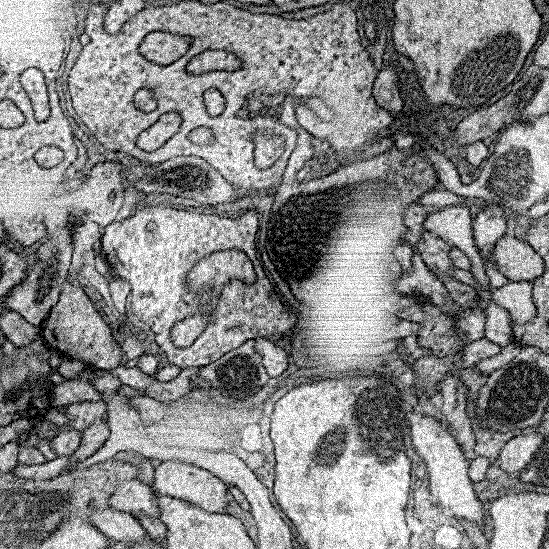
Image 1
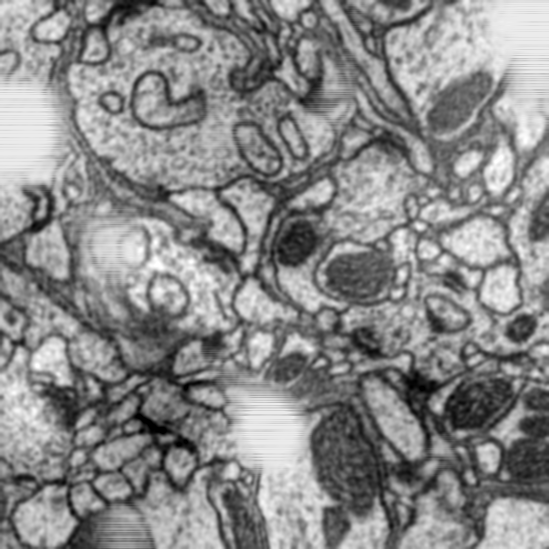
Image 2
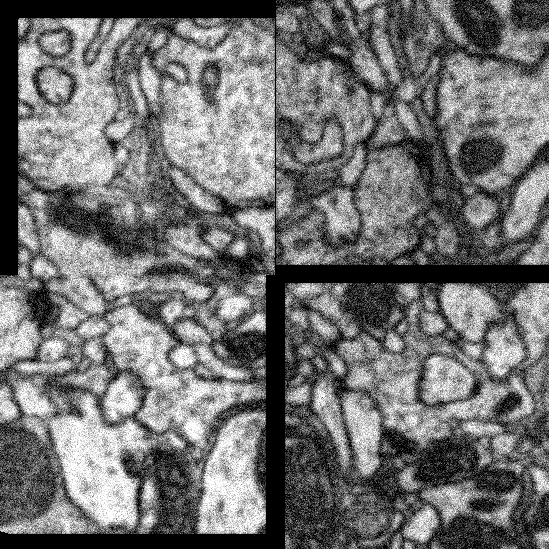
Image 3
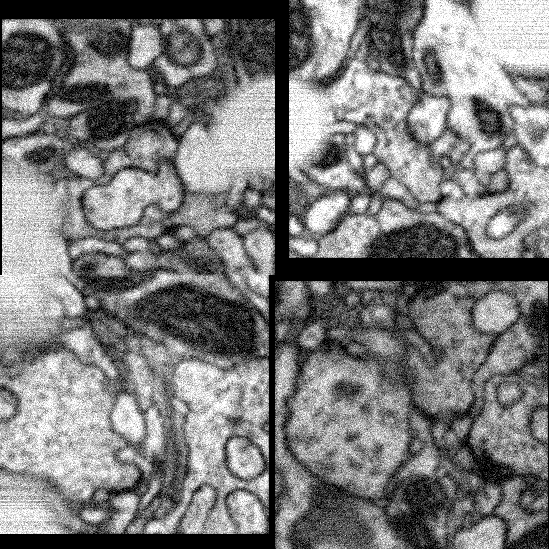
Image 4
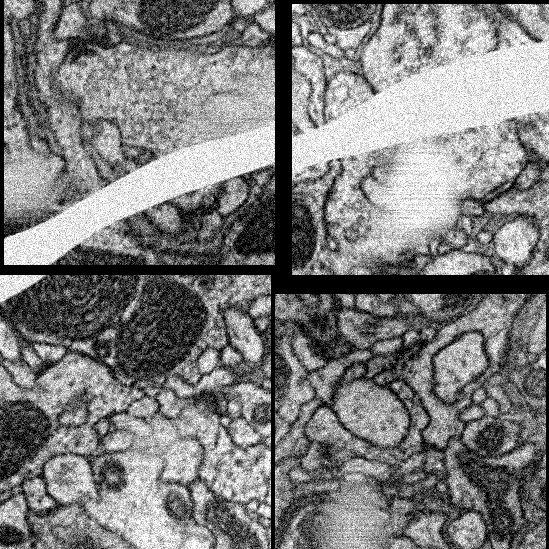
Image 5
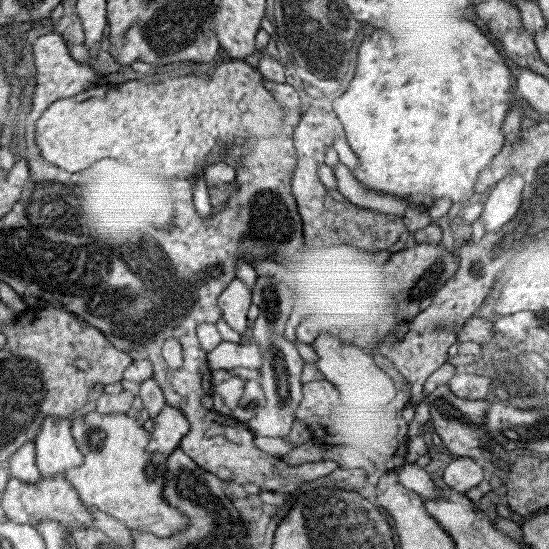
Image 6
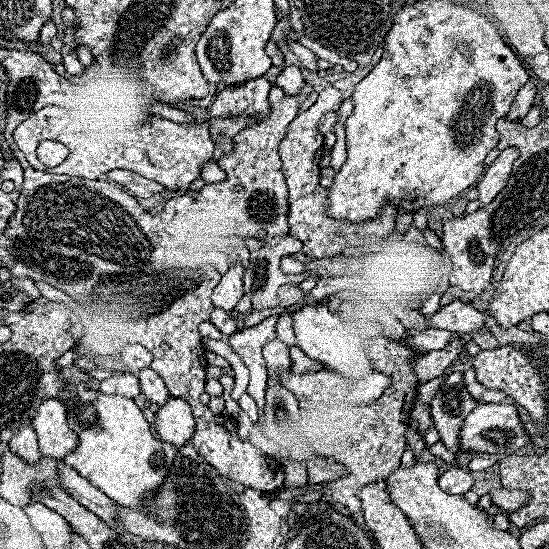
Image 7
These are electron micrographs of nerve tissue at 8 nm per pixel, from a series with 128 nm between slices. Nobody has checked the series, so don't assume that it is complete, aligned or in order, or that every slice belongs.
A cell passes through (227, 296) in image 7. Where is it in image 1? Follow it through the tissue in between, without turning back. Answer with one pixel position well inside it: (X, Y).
(275, 360)

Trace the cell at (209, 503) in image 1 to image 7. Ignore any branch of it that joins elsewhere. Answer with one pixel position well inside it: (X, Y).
(175, 424)

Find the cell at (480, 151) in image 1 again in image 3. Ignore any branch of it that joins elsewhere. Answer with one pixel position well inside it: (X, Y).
(483, 210)

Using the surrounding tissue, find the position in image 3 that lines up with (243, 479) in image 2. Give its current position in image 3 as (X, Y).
(186, 451)

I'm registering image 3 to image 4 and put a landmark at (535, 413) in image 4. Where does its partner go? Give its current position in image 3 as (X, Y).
(299, 125)

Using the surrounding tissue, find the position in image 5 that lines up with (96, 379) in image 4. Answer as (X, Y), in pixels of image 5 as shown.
(141, 157)

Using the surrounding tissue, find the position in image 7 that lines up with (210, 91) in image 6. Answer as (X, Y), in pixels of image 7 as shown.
(213, 112)

